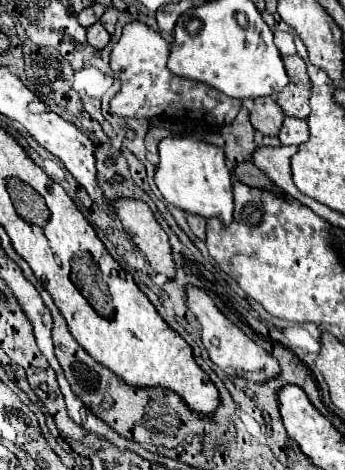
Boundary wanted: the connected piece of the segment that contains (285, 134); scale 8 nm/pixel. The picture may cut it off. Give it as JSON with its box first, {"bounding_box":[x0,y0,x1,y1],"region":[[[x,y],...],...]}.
{"bounding_box":[279,118,309,146],"region":[[[285,118],[283,120],[283,128],[279,134],[279,140],[283,146],[299,146],[309,138],[309,130],[307,130],[307,122],[299,120],[299,118]]]}

